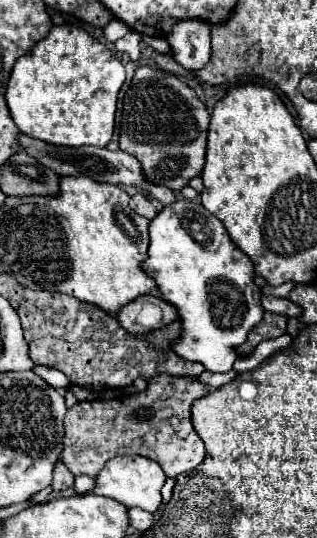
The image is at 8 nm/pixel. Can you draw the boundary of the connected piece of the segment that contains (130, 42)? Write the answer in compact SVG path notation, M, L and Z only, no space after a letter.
M130 29L126 37L122 37L120 41L114 43L114 47L120 55L128 55L132 61L138 61L141 56L140 39L142 39L142 35L138 35L136 31Z

